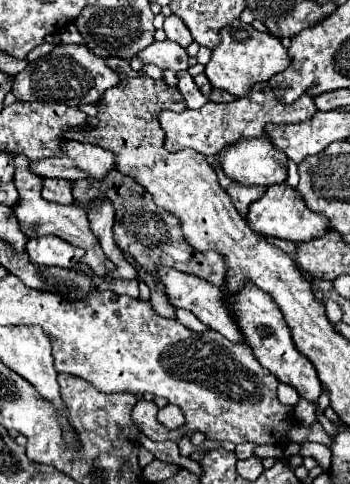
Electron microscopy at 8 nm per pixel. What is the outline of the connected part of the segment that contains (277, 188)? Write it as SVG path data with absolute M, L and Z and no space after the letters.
M288 184L268 186L264 196L248 206L246 222L250 224L250 228L254 232L258 232L262 236L284 238L284 240L292 240L292 242L306 242L306 240L316 238L320 234L326 234L330 230L328 220L322 214L310 212L304 204L304 200L300 198L300 194L294 188L290 188Z

